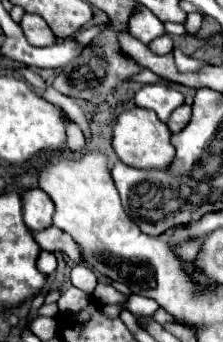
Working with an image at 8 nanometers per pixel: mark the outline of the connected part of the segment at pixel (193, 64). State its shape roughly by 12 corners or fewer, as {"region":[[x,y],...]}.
{"region":[[174,48],[174,62],[180,72],[192,72],[204,62],[182,54]]}

